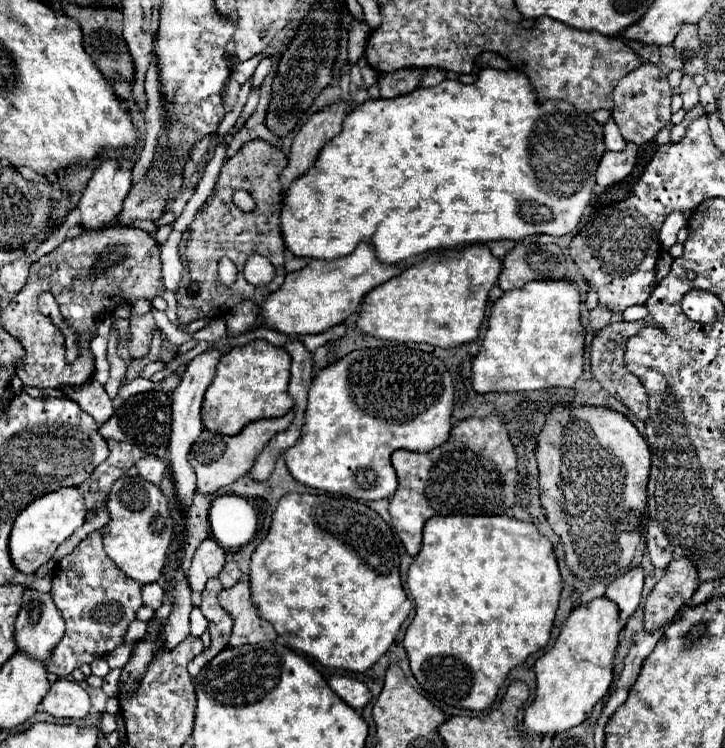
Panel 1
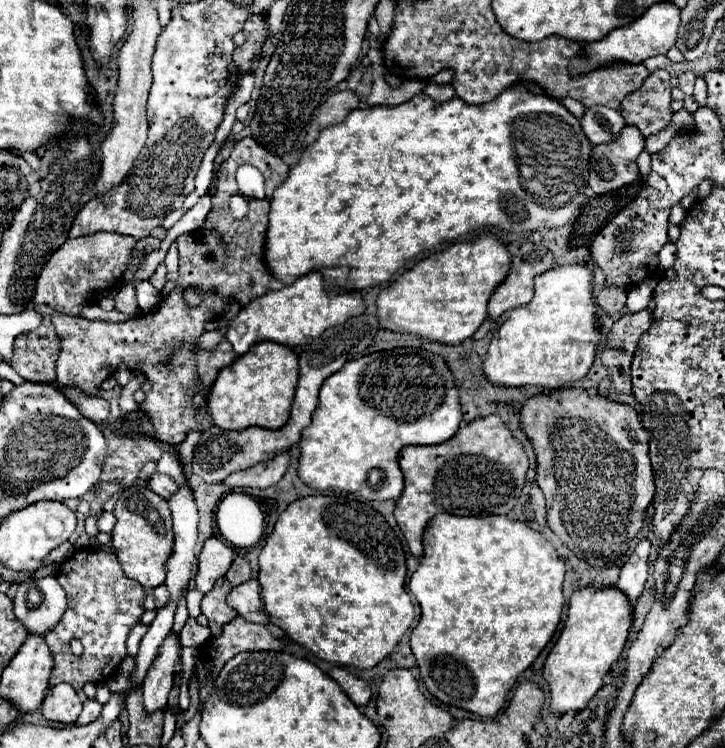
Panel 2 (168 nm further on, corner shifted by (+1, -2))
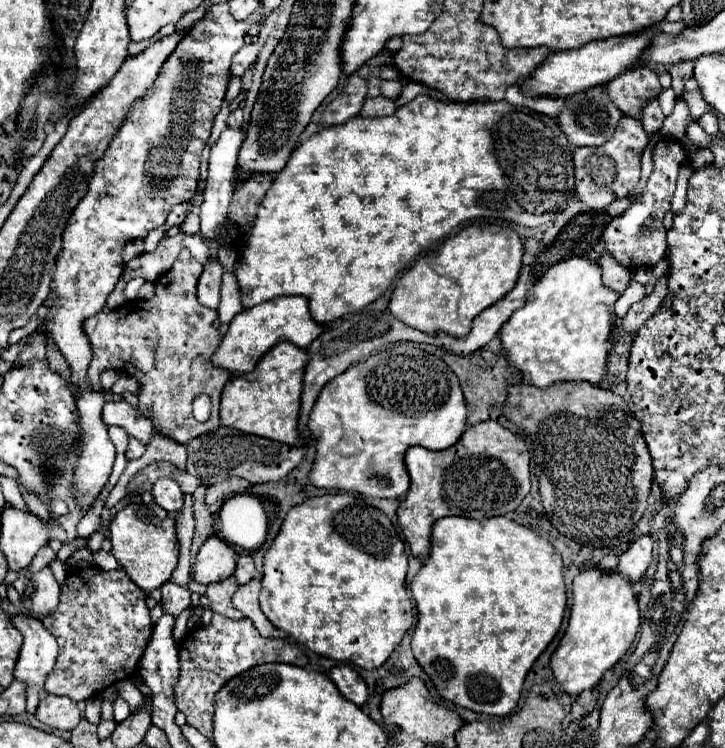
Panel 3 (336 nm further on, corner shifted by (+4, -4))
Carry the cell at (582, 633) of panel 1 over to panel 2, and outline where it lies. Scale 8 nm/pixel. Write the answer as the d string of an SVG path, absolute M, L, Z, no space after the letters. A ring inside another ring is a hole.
M587 586L571 596L567 622L543 664L543 678L551 688L553 714L563 716L587 708L591 698L603 686L603 678L611 670L611 664L621 656L631 630L631 620L631 606L623 600L623 592L617 588L595 590Z

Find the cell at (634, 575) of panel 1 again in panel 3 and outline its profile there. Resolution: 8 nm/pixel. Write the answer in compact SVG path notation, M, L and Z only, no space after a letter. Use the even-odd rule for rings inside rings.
M640 536L630 544L630 548L624 554L620 554L618 572L624 574L632 584L636 584L648 570L650 562L652 562L652 538Z

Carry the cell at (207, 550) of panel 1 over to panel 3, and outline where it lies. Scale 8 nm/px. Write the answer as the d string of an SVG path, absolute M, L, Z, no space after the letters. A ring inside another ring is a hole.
M210 536L196 556L192 578L200 584L212 584L232 576L234 570L236 570L234 548L220 540L218 536Z

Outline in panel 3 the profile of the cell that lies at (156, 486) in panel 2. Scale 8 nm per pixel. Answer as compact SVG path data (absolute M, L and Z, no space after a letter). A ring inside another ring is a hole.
M160 478L154 488L152 488L152 494L154 494L154 502L164 508L166 512L178 512L182 510L182 504L184 504L184 496L182 496L182 490L180 486L170 480L170 478Z

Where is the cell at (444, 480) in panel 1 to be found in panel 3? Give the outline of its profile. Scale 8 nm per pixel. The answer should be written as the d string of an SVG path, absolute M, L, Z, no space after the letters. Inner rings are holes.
M494 420L478 422L470 426L460 442L444 452L432 452L428 448L410 448L406 452L406 468L410 474L410 490L398 506L398 526L416 558L430 554L430 534L436 520L444 516L468 516L468 518L490 518L514 512L530 492L530 454L520 436L500 426Z

